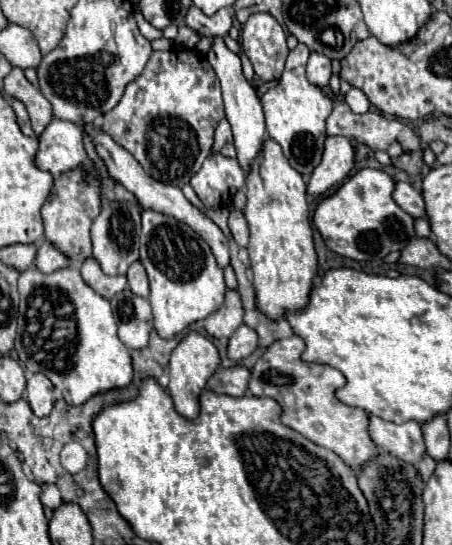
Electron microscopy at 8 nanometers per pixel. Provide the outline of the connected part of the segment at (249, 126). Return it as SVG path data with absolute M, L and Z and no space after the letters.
M215 38L213 46L211 46L211 52L207 54L207 60L213 66L219 82L221 82L223 100L225 100L225 114L227 114L227 120L229 120L231 130L233 130L233 144L235 144L235 150L237 150L237 162L241 164L241 168L245 172L249 172L251 170L251 162L261 152L261 146L263 146L263 140L265 140L265 118L263 118L261 100L259 100L257 92L255 92L255 86L251 86L245 80L245 76L241 72L239 56L235 52L231 52L223 44L223 40Z

